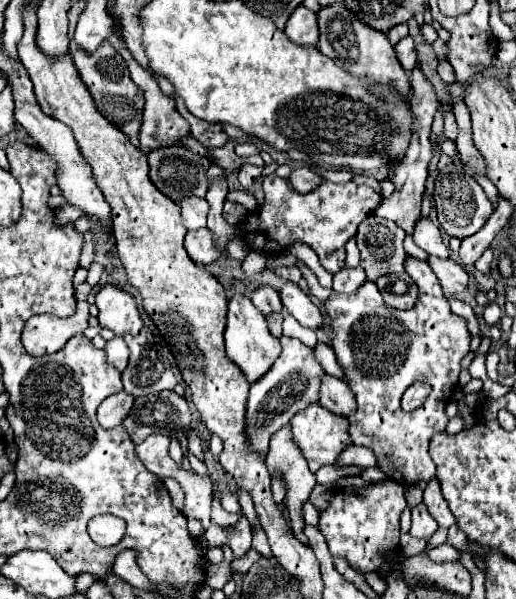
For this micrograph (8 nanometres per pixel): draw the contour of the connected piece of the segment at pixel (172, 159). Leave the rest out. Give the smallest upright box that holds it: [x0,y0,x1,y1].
[147,147,211,201]

